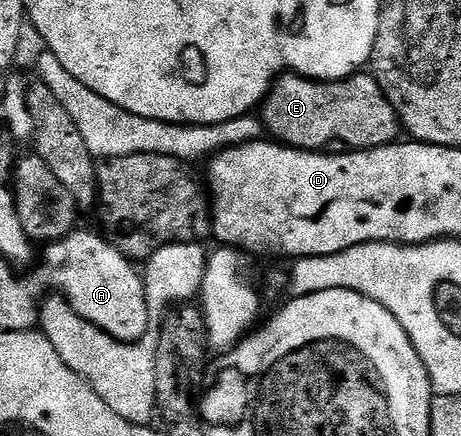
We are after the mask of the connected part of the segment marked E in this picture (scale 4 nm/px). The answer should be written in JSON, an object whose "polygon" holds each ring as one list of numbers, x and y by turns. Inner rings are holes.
{"polygon":[[370,72,352,74,338,82,317,82,314,78,303,78,299,74,284,73,271,83,266,98,261,103,263,129,274,141,292,146,295,150,322,151,331,148,334,142,344,142,351,150,372,150,390,146,401,134,399,113,389,104,385,92,381,92,379,81]]}

